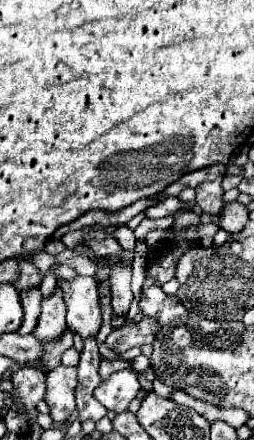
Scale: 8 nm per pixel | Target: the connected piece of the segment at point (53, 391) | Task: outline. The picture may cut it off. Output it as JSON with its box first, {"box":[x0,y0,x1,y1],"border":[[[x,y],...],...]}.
{"box":[45,366,77,422],"border":[[[57,366],[47,372],[47,394],[45,402],[49,406],[49,414],[55,422],[65,422],[75,410],[75,386],[77,386],[77,368]]]}

